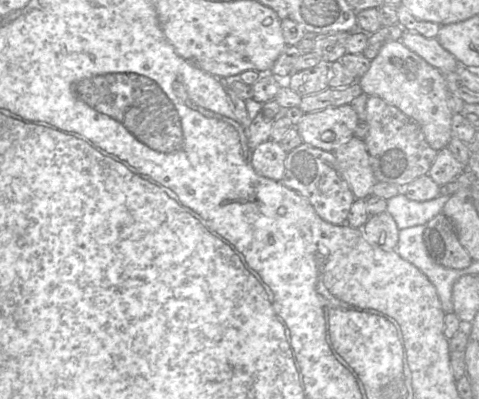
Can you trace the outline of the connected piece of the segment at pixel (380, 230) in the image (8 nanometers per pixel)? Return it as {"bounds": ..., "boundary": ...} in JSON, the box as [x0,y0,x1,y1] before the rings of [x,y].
{"bounds":[362,211,399,251],"boundary":[[[386,211],[370,216],[362,227],[365,239],[384,251],[396,251],[399,229],[395,220]]]}

